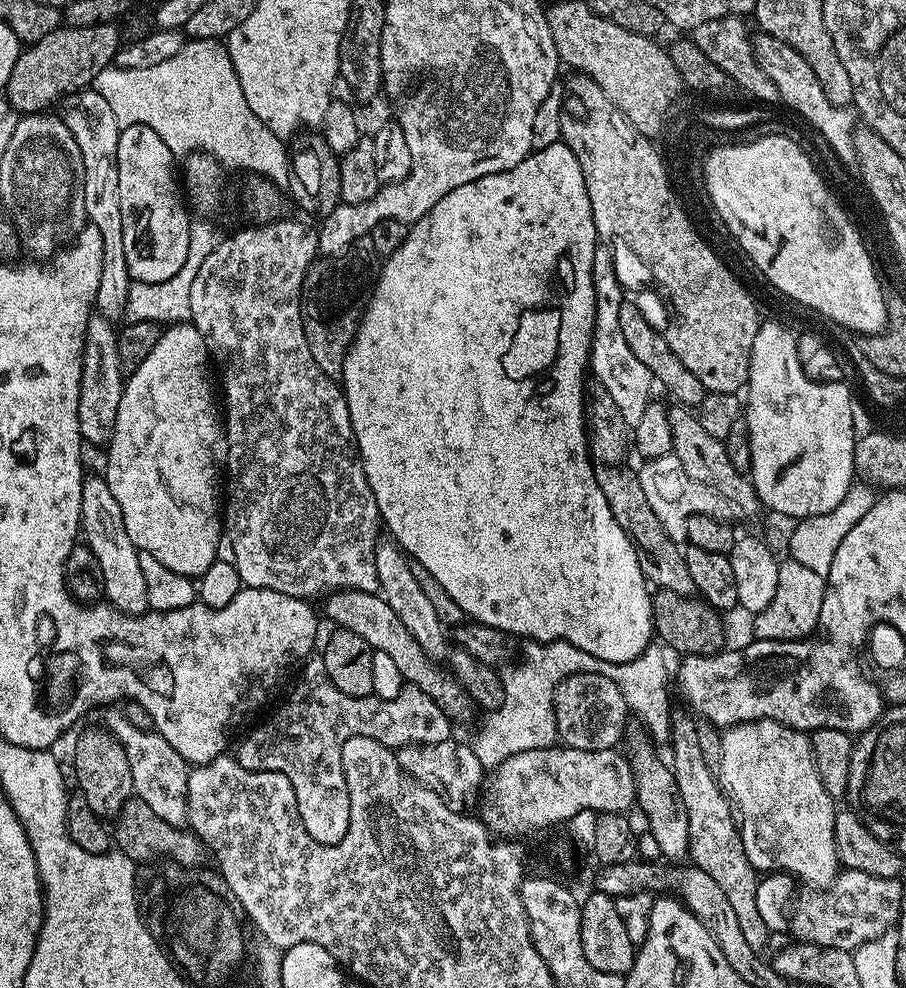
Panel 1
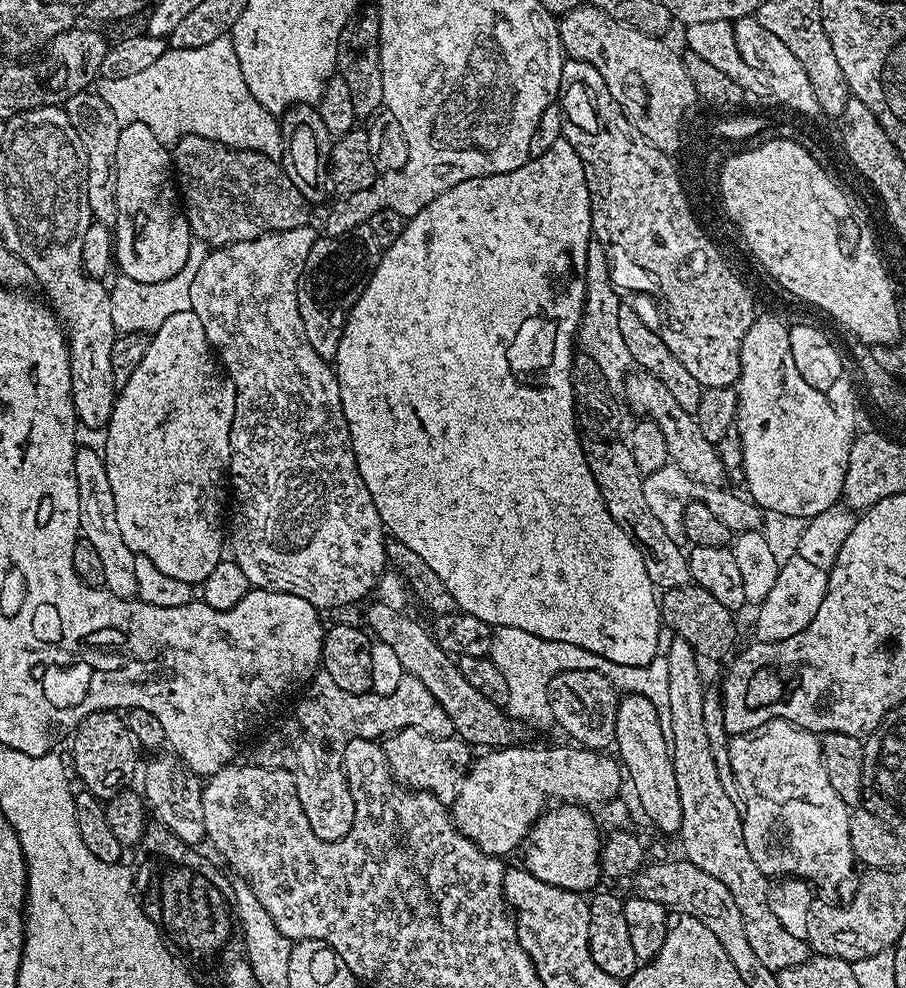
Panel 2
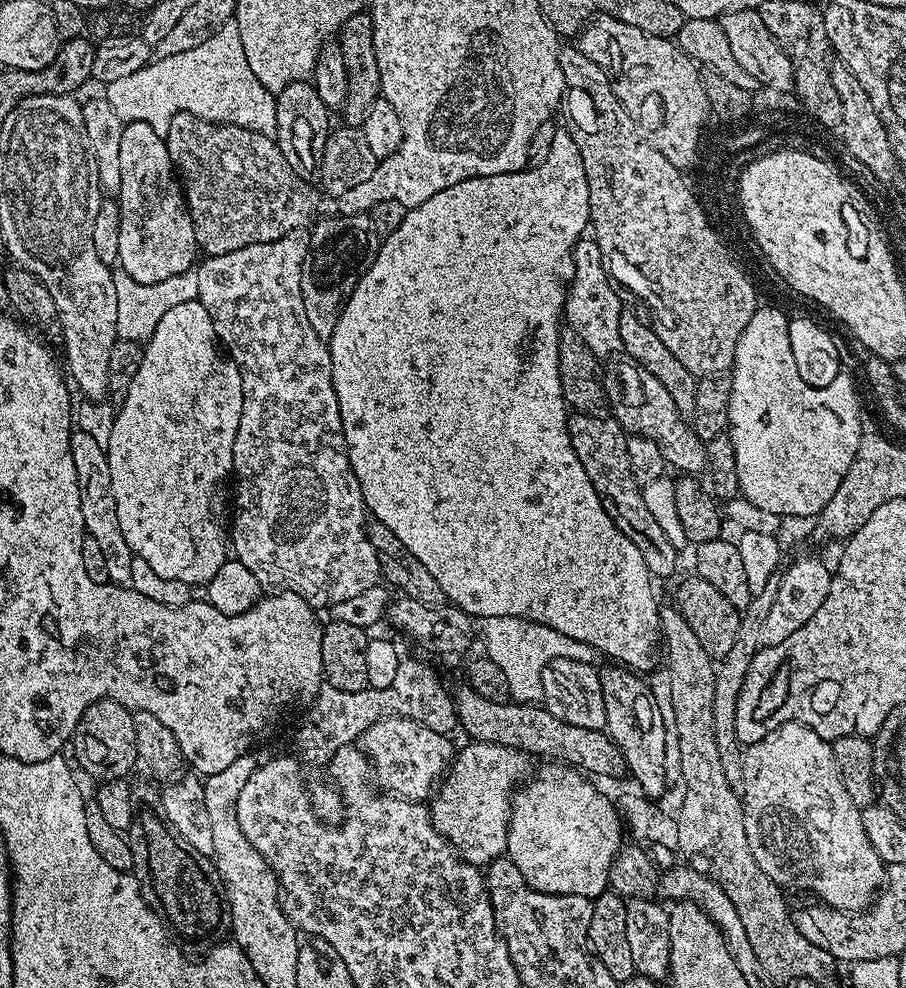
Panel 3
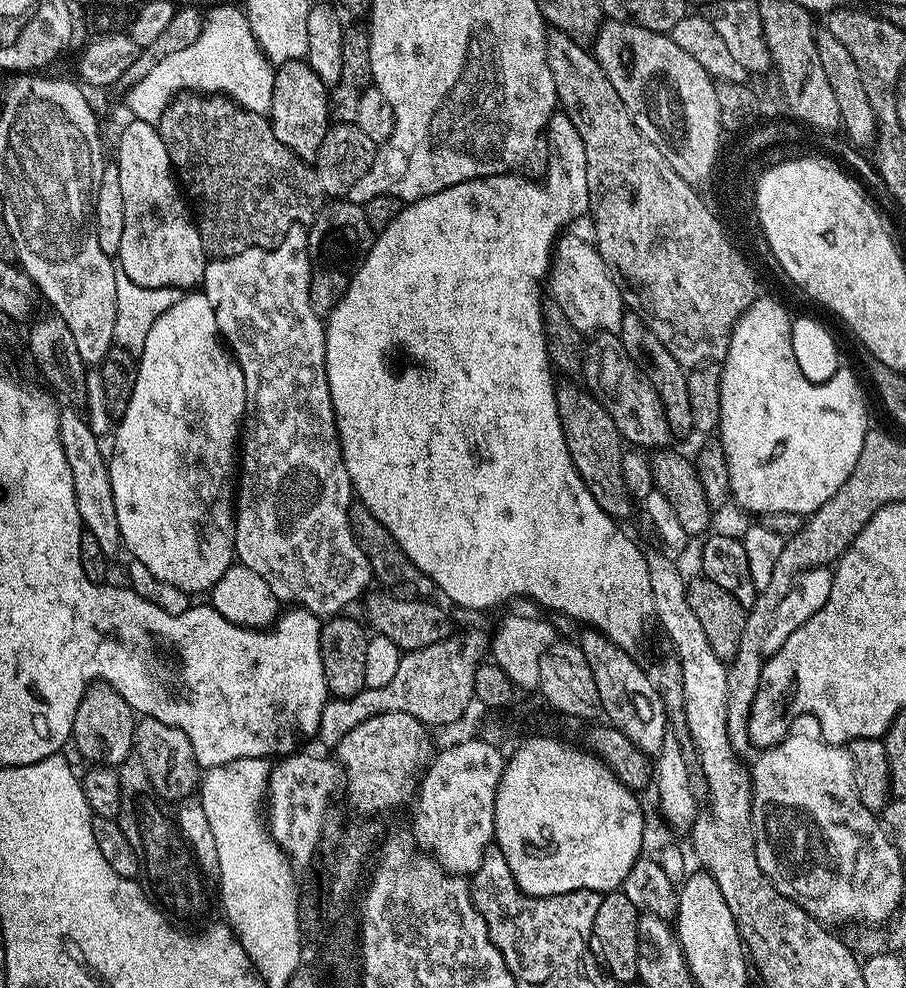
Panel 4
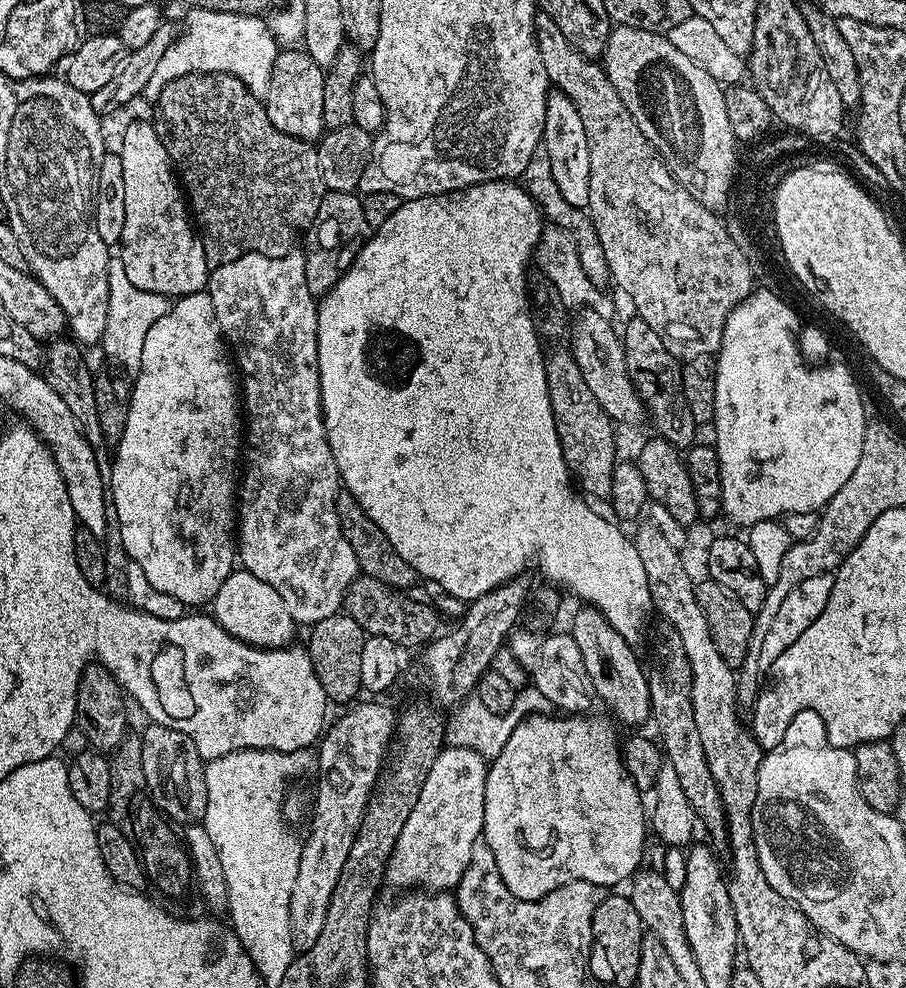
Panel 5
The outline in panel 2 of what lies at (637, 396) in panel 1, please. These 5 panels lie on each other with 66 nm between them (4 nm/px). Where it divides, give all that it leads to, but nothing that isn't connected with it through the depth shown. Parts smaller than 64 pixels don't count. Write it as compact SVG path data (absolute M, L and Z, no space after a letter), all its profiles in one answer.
M592 239L586 254L586 298L580 319L578 344L583 352L590 354L594 362L606 374L606 382L614 390L620 390L624 379L634 372L632 355L626 350L626 342L622 339L622 330L618 327L618 310L622 303L622 296L616 284L612 281L612 268L608 265L606 250L599 240Z

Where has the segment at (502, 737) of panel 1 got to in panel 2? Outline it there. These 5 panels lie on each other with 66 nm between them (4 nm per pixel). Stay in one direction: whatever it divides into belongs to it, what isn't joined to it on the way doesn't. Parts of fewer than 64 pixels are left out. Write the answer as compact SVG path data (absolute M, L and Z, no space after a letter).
M514 626L492 629L492 641L488 656L502 670L502 678L506 678L506 686L510 690L510 698L506 711L516 722L525 720L528 724L553 723L550 689L552 680L560 672L570 670L594 670L603 672L612 687L624 694L645 696L658 710L658 718L664 716L668 720L670 713L670 666L667 655L658 654L646 666L622 666L602 658L598 654L590 654L590 650L582 650L582 646L570 646L570 642L554 642L546 638L538 638L538 634L526 634L526 630L514 630Z

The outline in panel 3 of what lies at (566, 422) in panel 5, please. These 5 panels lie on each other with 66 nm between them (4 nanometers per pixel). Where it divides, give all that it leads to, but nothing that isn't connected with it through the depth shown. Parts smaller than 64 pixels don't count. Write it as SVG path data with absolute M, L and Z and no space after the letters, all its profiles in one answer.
M604 414L569 415L568 433L570 442L574 446L574 454L578 454L578 462L582 462L582 467L586 469L586 475L590 477L590 482L594 482L594 490L600 495L600 501L604 504L606 514L610 514L614 526L618 526L618 530L622 530L622 534L626 534L626 538L630 538L630 542L634 542L634 546L638 546L638 554L642 554L642 558L646 562L648 575L653 578L672 576L676 572L676 548L672 545L671 538L668 537L669 529L658 526L658 522L654 522L654 518L650 515L650 509L646 506L642 487L631 474L630 457L627 453L628 436L615 418L605 416Z

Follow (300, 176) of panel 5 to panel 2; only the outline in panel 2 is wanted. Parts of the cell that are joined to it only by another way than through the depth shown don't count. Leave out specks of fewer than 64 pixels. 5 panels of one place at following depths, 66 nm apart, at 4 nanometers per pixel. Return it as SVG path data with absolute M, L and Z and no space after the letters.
M193 134L180 137L174 144L174 172L178 177L178 192L195 239L204 241L213 249L225 248L228 244L246 242L271 232L303 228L309 223L308 200L300 193L298 186L294 186L287 171L281 165L280 168L276 165L277 161L273 157L264 156L261 152L233 150L223 142L215 144L207 138L212 139L204 134Z

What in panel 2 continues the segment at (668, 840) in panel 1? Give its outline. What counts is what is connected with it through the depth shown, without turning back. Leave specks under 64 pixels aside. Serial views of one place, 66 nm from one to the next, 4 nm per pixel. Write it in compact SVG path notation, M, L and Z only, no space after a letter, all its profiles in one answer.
M621 695L616 705L616 739L614 741L615 751L620 751L619 763L622 765L627 779L629 776L633 786L636 787L636 796L640 799L641 810L648 812L649 818L656 820L657 826L662 831L676 834L679 833L682 822L682 804L678 794L678 778L674 778L672 754L664 746L665 739L659 726L658 710L654 710L654 706L645 696Z

